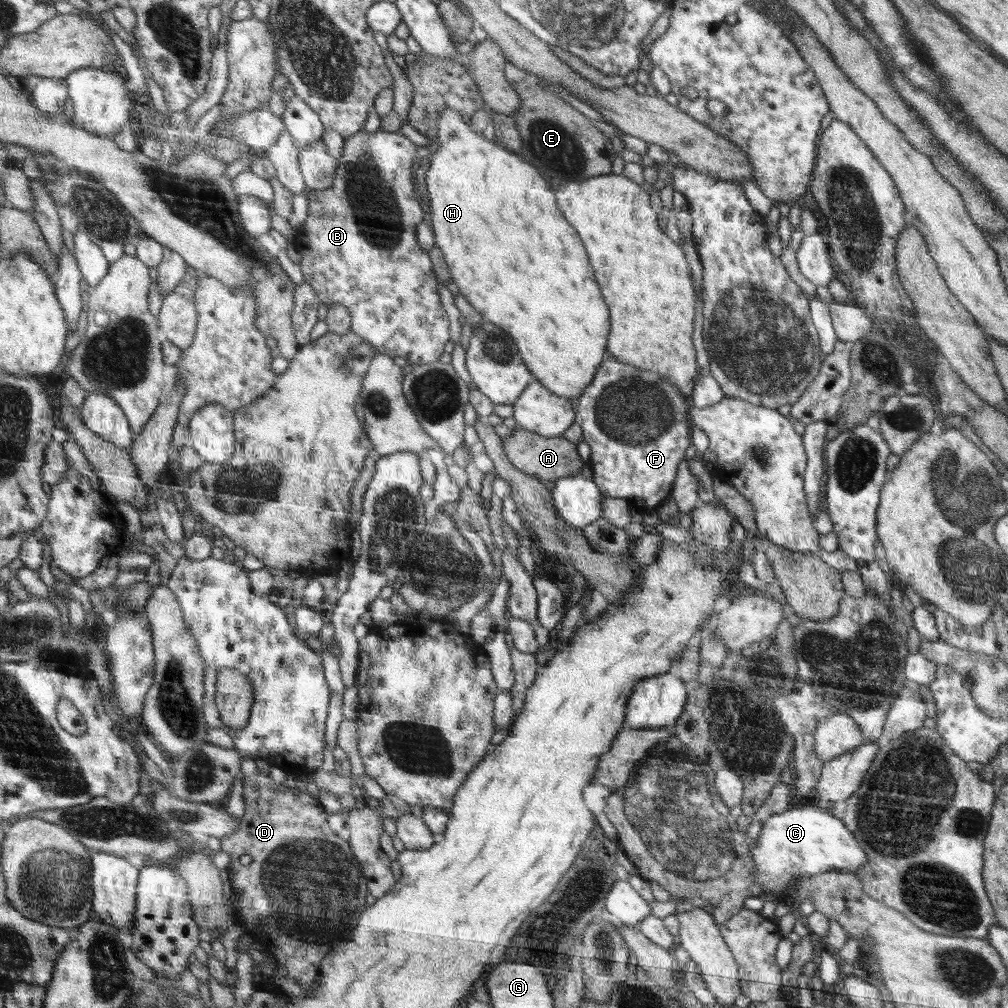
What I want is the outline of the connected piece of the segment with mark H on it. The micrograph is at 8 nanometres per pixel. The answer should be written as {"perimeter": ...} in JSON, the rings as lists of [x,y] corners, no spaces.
{"perimeter":[[[445,109],[438,115],[435,140],[439,148],[434,155],[427,157],[430,167],[425,168],[425,178],[423,178],[422,183],[426,184],[423,187],[424,197],[430,206],[431,215],[430,219],[428,218],[428,223],[432,224],[436,247],[444,255],[446,264],[449,266],[451,278],[458,285],[461,295],[467,298],[468,302],[480,312],[484,319],[488,319],[492,324],[497,324],[511,334],[513,340],[519,345],[524,364],[536,376],[536,381],[547,386],[558,396],[567,399],[578,398],[583,394],[585,388],[593,382],[602,360],[604,360],[606,340],[608,340],[608,332],[610,332],[608,308],[606,308],[606,304],[604,304],[604,300],[600,296],[600,288],[596,284],[594,270],[592,270],[592,266],[588,262],[588,256],[586,256],[586,250],[582,246],[582,240],[578,238],[576,230],[568,224],[560,208],[556,206],[554,192],[550,188],[546,190],[547,179],[542,176],[539,169],[524,159],[520,160],[510,150],[506,150],[502,146],[496,146],[494,142],[484,139],[482,135],[478,135],[474,130],[468,128],[464,118],[455,109]]]}

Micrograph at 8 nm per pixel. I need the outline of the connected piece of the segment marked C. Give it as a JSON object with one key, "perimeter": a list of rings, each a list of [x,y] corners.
{"perimeter":[[[829,806],[791,807],[786,812],[774,814],[762,822],[760,837],[751,843],[750,849],[761,896],[777,901],[776,894],[780,894],[794,876],[819,875],[831,869],[854,873],[869,862],[864,848],[852,836],[844,821],[834,817],[830,809]]]}

